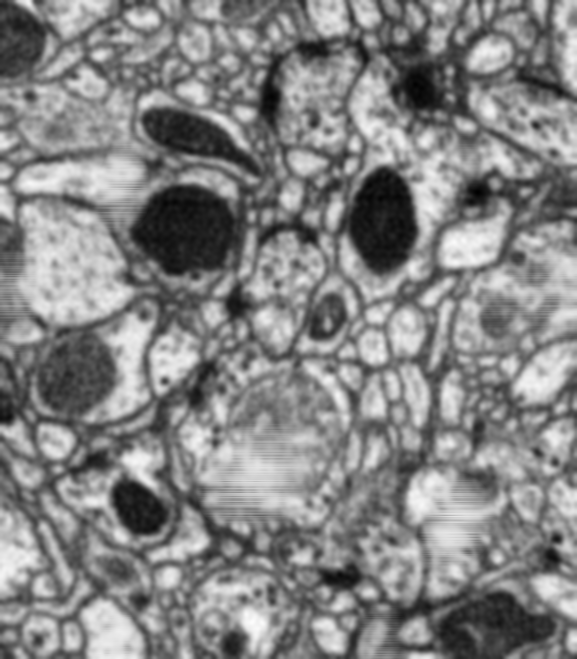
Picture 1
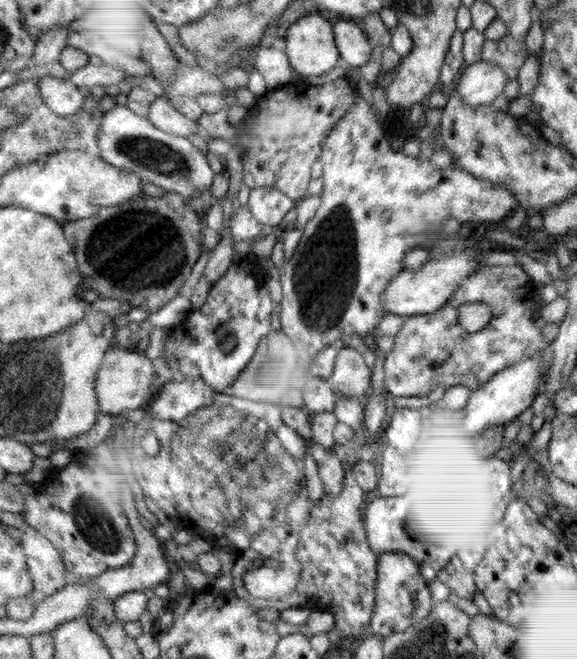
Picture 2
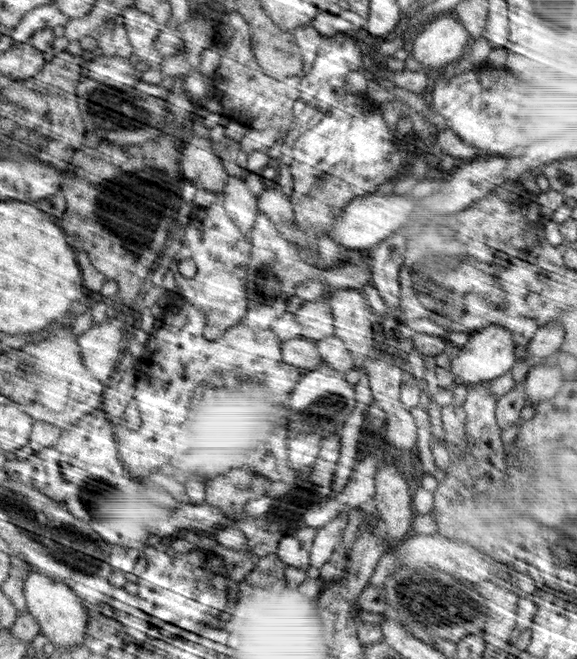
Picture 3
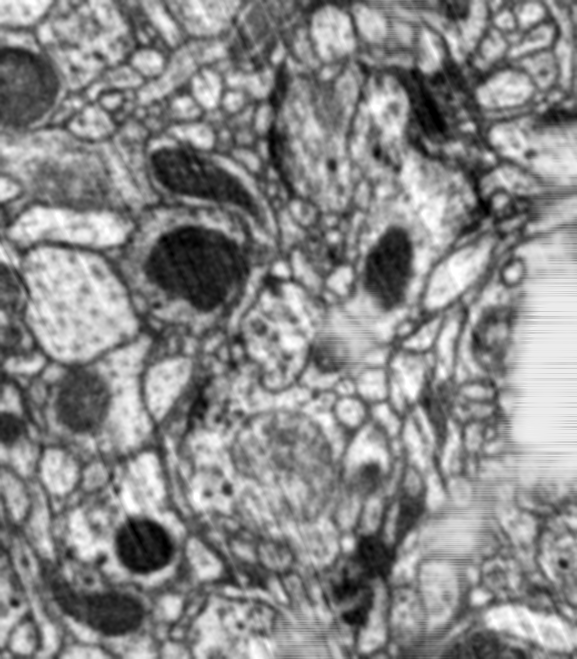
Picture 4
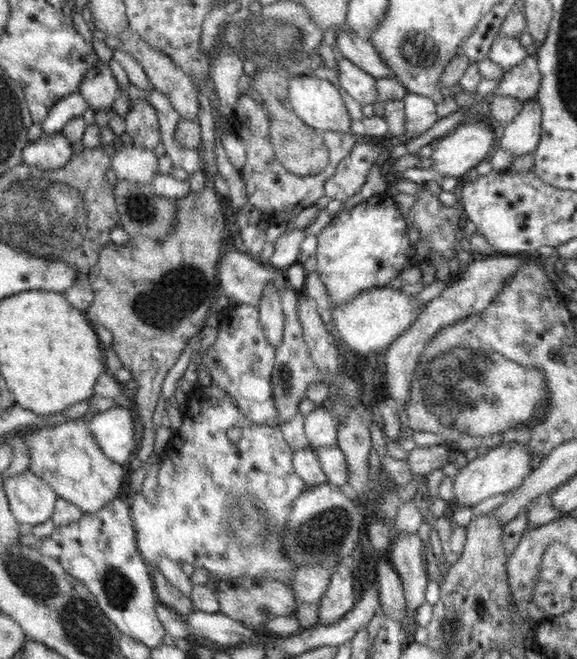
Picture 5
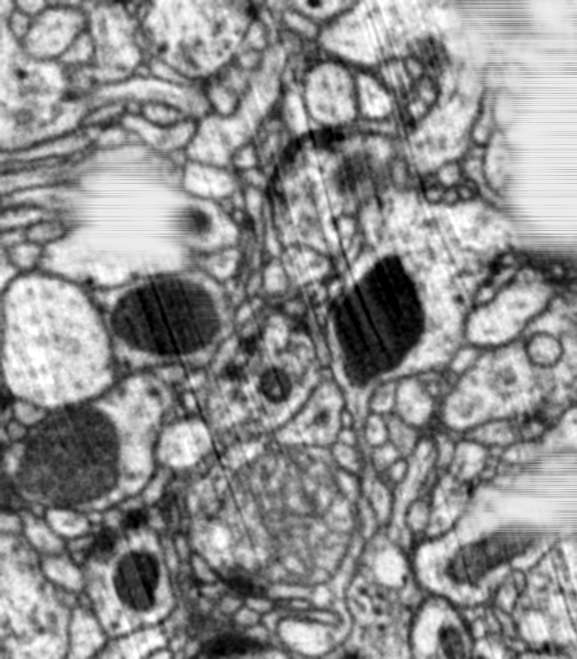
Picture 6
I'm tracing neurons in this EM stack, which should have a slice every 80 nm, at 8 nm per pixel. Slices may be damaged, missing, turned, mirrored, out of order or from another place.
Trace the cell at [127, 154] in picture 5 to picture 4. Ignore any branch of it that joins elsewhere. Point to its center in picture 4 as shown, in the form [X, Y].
[196, 134]

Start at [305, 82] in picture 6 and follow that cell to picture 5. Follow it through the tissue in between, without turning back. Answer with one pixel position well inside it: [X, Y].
[316, 102]

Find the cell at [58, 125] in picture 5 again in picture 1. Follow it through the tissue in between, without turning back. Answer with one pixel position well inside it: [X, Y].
[114, 32]

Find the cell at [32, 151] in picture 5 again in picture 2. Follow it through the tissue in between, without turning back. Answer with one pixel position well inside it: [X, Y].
[64, 98]

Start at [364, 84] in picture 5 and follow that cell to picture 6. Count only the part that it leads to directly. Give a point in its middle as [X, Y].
[376, 102]

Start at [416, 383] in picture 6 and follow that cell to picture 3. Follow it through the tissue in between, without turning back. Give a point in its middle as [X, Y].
[351, 310]

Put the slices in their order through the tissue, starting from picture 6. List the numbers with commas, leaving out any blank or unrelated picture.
6, 2, 1, 4, 3, 5

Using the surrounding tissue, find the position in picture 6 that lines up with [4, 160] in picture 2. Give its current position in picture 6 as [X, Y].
[35, 234]

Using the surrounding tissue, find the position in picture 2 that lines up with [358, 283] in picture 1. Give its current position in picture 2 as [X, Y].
[301, 330]

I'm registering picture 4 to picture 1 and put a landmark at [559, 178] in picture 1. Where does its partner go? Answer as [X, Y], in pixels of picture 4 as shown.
[568, 192]

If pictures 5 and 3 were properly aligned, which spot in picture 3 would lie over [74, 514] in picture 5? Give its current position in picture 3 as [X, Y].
[54, 437]

